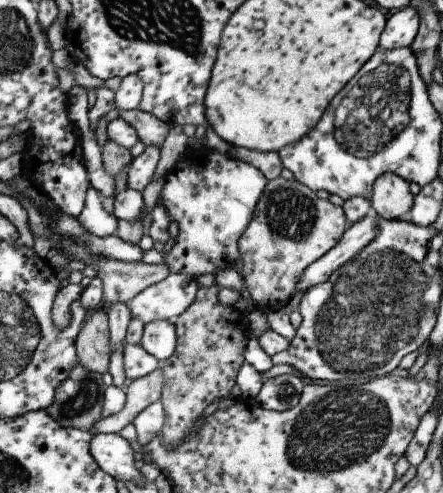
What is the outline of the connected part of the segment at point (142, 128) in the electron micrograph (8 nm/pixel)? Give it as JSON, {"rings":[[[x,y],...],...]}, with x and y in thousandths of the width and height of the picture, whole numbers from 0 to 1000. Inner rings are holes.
{"rings":[[[323,217],[293,221],[291,225],[271,221],[269,239],[280,241],[307,262],[314,284],[325,288],[330,298],[334,294],[357,294],[363,300],[381,266],[368,243],[330,227]]]}

